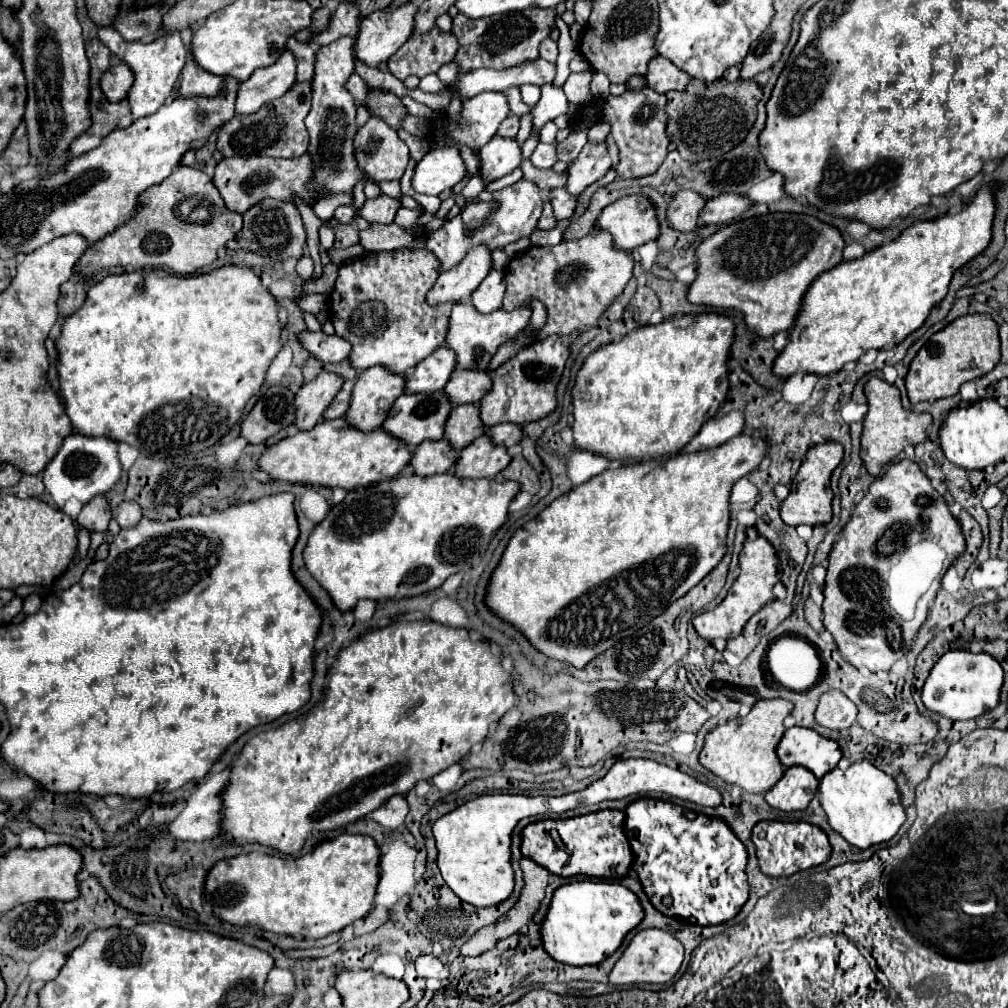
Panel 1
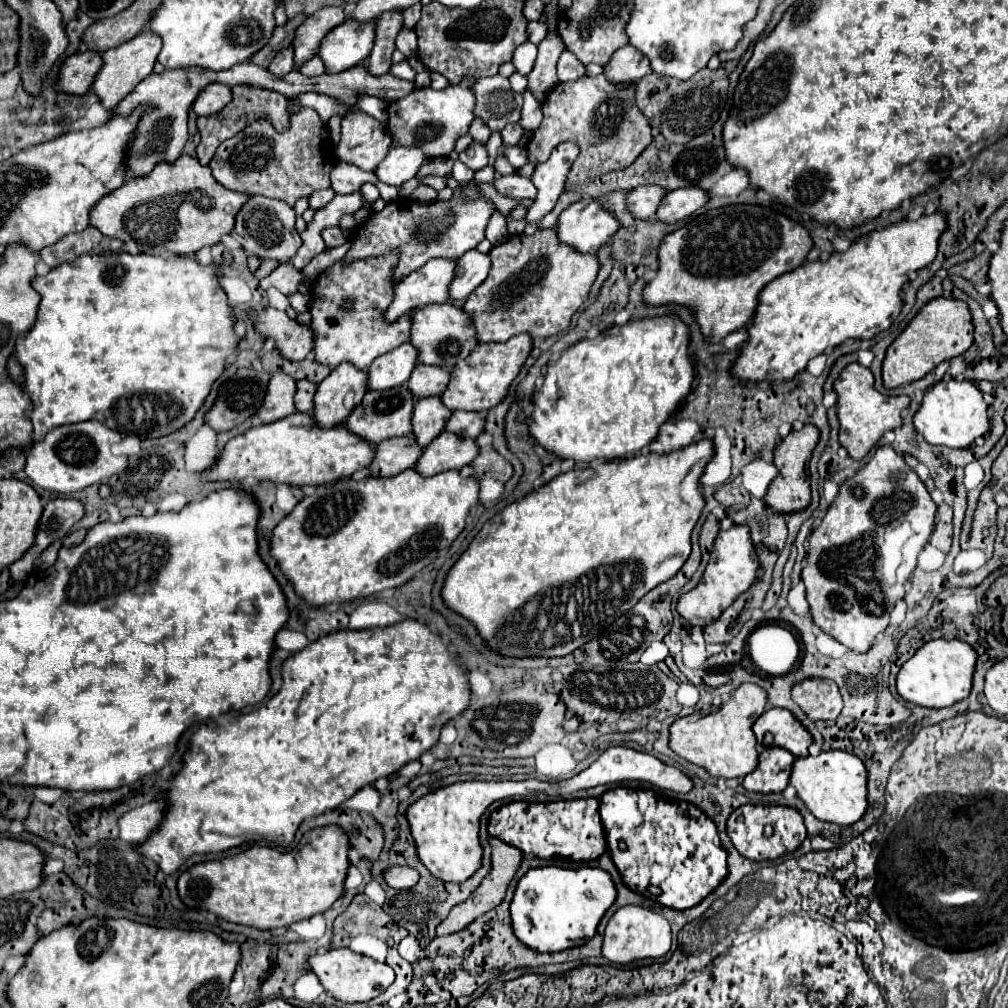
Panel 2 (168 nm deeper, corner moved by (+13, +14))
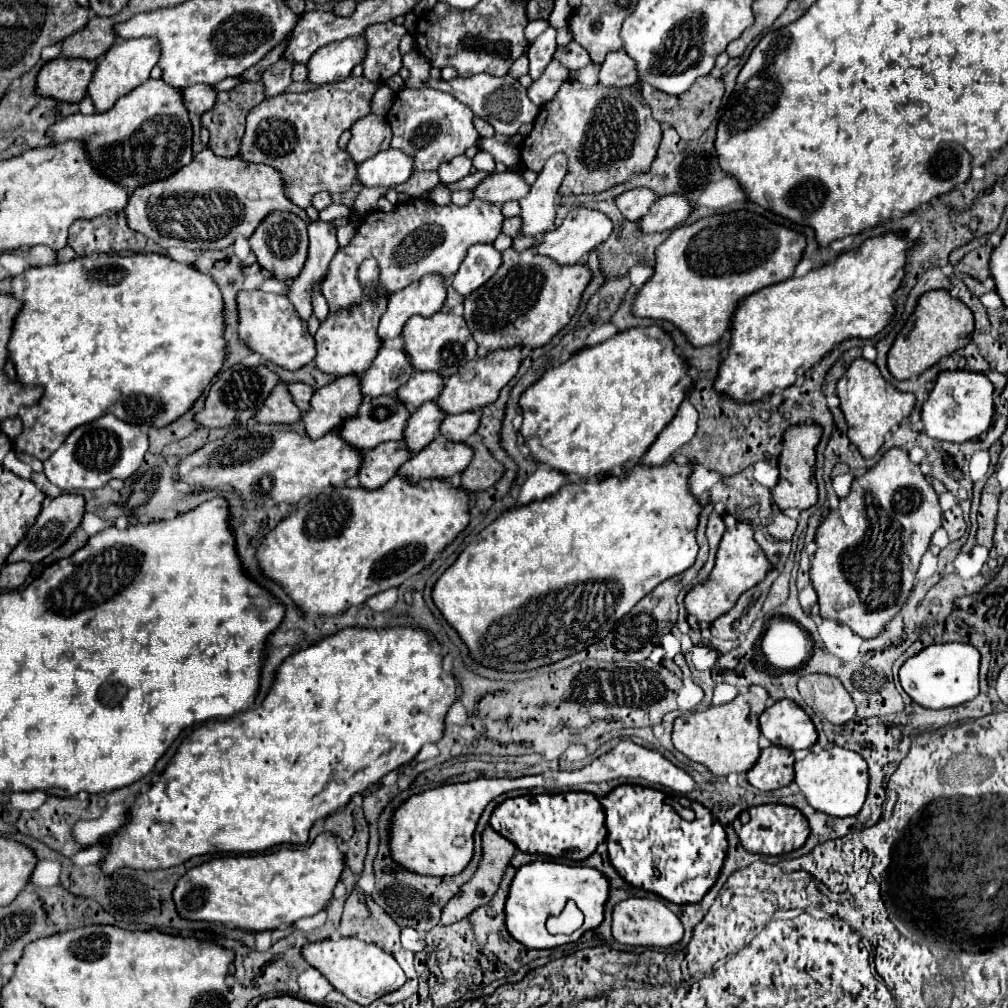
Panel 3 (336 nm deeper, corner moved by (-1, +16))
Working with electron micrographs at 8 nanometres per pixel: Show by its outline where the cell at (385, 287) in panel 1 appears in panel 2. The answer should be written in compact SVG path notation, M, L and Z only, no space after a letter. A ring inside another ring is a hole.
M390 252L382 258L364 258L348 266L338 262L318 276L310 306L310 330L314 334L314 358L318 364L336 368L342 362L350 362L358 370L366 370L378 354L386 354L410 340L410 314L392 324L382 322L382 310L386 310L394 294L394 284L390 282L394 262L398 262L398 254Z

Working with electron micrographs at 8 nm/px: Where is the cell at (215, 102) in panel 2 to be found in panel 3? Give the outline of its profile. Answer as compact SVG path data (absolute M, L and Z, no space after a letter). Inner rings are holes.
M194 84L190 88L184 88L182 94L184 94L186 108L196 114L204 114L204 112L212 110L216 104L216 96L218 96L214 86L210 86L210 84Z

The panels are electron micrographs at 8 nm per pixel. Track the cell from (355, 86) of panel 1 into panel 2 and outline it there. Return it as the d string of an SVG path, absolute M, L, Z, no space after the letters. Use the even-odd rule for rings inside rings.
M314 56L314 58L310 58L310 62L306 60L306 62L298 68L298 72L304 74L304 76L320 76L320 74L324 72L324 64L322 64L322 60L320 60L318 56Z

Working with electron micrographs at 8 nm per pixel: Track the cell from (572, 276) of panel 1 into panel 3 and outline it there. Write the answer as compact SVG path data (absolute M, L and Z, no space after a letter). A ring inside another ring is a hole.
M508 248L502 252L502 256L504 264L500 270L464 300L464 318L474 340L478 342L478 356L486 356L498 348L512 348L518 344L524 344L524 348L540 348L548 344L572 320L580 306L584 288L588 286L588 280L592 280L592 272L586 264L560 266L556 260L540 256L534 248L526 248L522 252Z

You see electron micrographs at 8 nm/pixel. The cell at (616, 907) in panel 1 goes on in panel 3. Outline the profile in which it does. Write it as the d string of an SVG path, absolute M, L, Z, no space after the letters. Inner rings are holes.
M530 862L522 866L512 882L510 896L506 900L506 928L526 948L556 948L576 942L584 932L598 928L604 922L604 906L608 902L608 876L596 868L568 866L560 862ZM574 900L584 914L584 926L572 936L552 936L546 930L548 916L558 916L566 902Z

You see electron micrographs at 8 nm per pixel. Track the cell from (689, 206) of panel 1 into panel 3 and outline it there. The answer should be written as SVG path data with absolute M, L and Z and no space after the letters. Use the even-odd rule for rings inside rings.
M636 188L636 190L628 190L622 196L618 196L616 206L628 220L636 222L636 220L640 220L640 216L644 216L644 212L648 212L648 208L656 200L658 200L658 196L650 188Z

